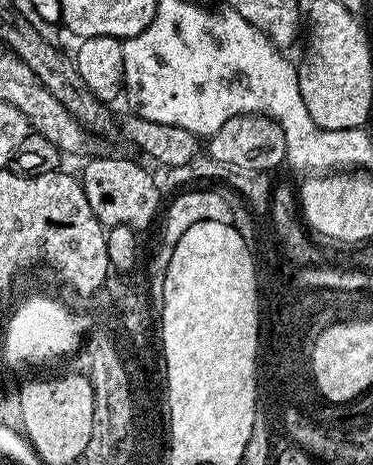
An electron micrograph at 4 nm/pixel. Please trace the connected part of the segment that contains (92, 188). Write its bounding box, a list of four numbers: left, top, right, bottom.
[79,156,161,232]

